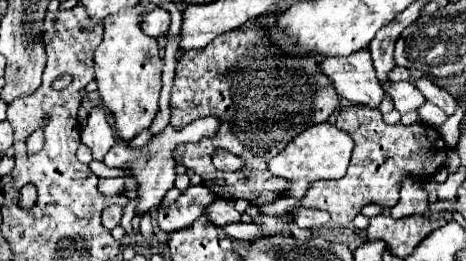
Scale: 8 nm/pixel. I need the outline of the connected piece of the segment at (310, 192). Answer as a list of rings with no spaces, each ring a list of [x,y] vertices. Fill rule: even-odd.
[[[351,105],[351,107],[341,109],[335,125],[339,129],[347,131],[355,141],[347,175],[341,179],[315,181],[307,189],[305,197],[301,199],[283,196],[269,205],[263,205],[263,207],[259,207],[259,211],[263,215],[277,217],[292,215],[298,207],[313,205],[317,209],[329,211],[335,217],[337,225],[345,225],[347,221],[353,221],[353,217],[367,203],[381,203],[381,207],[393,207],[399,199],[399,183],[405,177],[411,175],[411,177],[425,179],[425,177],[433,175],[439,167],[445,165],[449,147],[445,145],[445,141],[441,139],[441,135],[437,133],[435,127],[433,127],[433,135],[431,135],[431,129],[425,127],[423,123],[385,125],[379,109],[369,109],[365,105]]]

